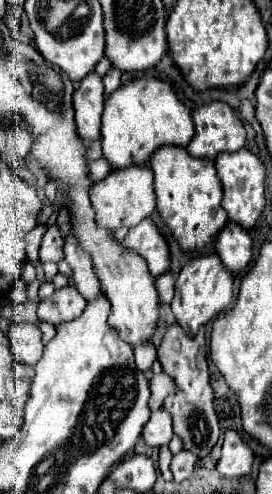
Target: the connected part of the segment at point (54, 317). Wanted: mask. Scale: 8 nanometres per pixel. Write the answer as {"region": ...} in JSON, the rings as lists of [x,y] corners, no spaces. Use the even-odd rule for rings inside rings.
{"region":[[[66,286],[56,290],[50,298],[38,302],[38,318],[58,326],[78,318],[84,312],[84,308],[86,300],[80,296],[80,292],[76,292],[76,288],[72,286]]]}

